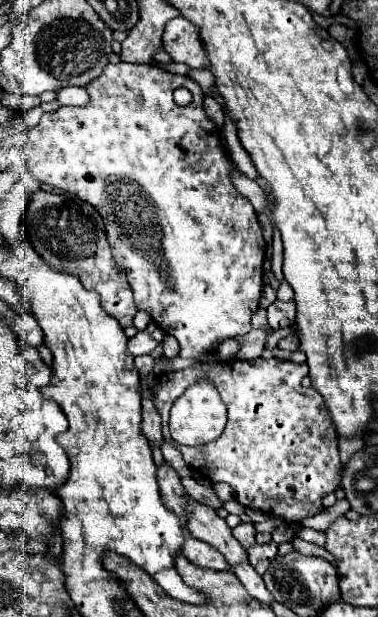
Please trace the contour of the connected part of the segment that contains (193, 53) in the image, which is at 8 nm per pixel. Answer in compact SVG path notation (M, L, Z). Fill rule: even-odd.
M172 18L162 34L162 48L174 62L184 62L190 68L208 68L206 50L198 38L198 30L190 20Z

